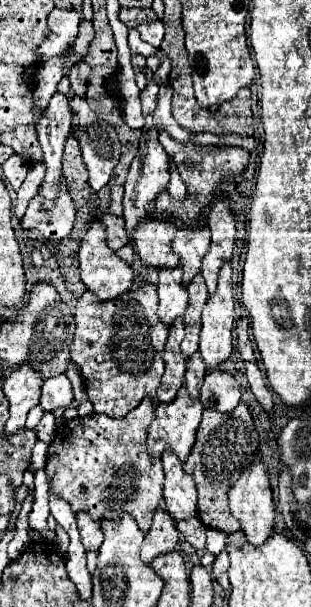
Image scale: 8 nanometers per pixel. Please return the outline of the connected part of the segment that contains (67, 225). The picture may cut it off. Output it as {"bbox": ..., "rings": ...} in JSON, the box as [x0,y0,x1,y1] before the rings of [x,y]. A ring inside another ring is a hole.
{"bbox":[21,176,75,240],"rings":[[[61,176],[59,198],[53,208],[43,210],[43,194],[37,192],[27,206],[25,216],[21,218],[21,226],[27,230],[39,230],[45,240],[63,240],[71,234],[75,222],[75,206],[71,194],[65,186],[65,178]]]}

